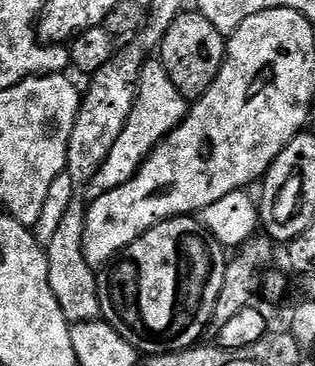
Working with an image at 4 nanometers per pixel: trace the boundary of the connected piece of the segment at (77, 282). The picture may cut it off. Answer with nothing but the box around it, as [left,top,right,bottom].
[45,195,101,323]

